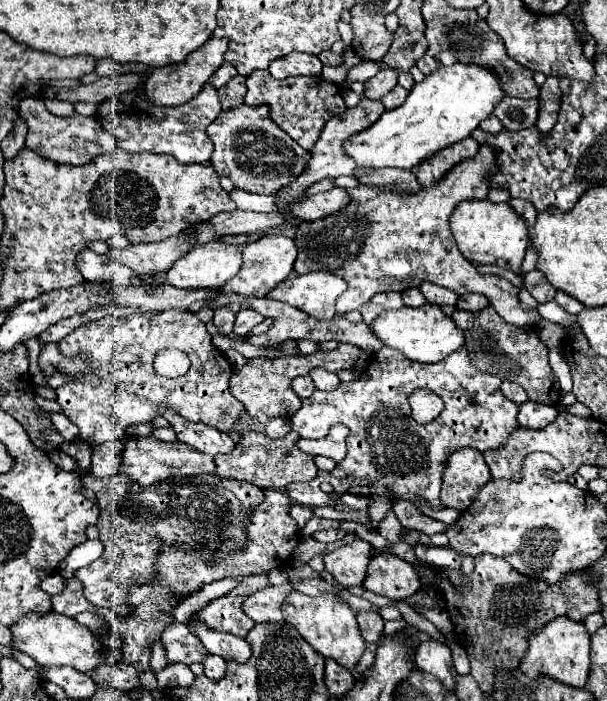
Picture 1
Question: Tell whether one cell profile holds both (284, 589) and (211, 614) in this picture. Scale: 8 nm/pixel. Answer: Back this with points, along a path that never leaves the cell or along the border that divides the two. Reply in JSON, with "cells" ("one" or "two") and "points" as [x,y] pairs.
{"cells":"two","points":[[256,623],[243,612],[242,603],[245,601],[245,598],[249,597],[249,594],[254,594],[257,590],[262,590],[269,584]]}

